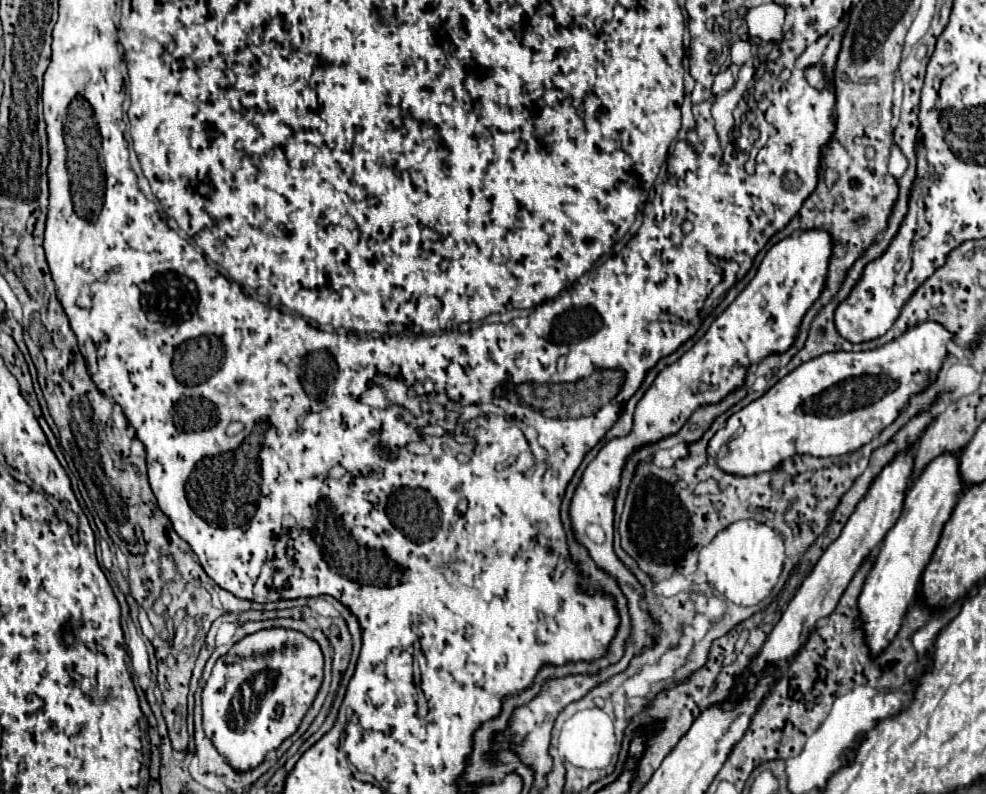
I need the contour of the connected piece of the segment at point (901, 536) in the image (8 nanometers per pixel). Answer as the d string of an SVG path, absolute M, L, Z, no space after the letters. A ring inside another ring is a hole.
M940 454L936 456L922 474L914 480L908 496L904 500L904 510L896 524L884 536L878 556L874 560L874 568L868 574L864 590L860 594L860 618L864 622L866 644L870 652L876 656L880 654L900 630L904 614L918 592L920 574L924 572L932 552L938 544L942 526L950 518L960 492L964 490L964 482L958 470L958 454Z

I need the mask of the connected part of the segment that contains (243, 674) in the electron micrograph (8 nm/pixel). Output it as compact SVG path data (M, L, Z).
M266 628L248 634L218 658L206 680L202 692L204 732L234 768L250 770L298 730L318 694L322 676L322 650L304 632Z

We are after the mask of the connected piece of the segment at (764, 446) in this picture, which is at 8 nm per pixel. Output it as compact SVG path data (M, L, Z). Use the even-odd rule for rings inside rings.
M918 324L904 332L904 336L864 352L826 352L810 362L800 364L796 370L778 380L758 400L750 402L742 410L734 412L724 428L720 428L708 442L708 456L716 458L716 466L732 476L752 476L776 468L788 456L790 440L794 440L798 454L812 456L842 456L870 442L888 424L892 424L898 412L908 402L908 396L926 388L938 374L944 358L946 344L952 336L940 328L940 324Z

